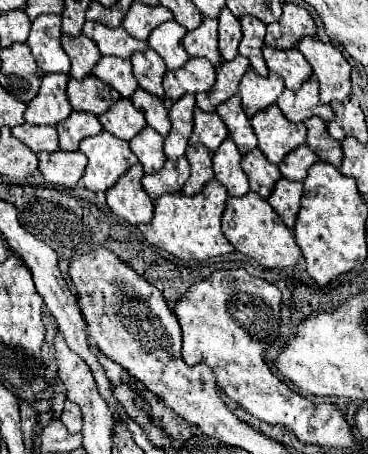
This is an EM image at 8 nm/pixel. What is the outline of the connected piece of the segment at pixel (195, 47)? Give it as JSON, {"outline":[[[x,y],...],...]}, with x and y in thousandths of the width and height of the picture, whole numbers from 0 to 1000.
{"outline":[[[560,37],[538,64],[505,73],[495,95],[516,126],[560,126],[582,148],[598,143],[603,130],[592,112],[592,42]]]}

